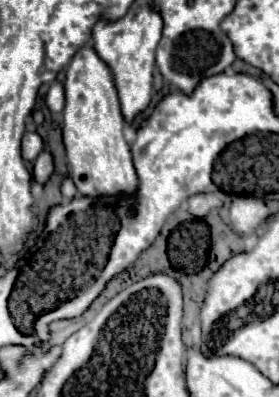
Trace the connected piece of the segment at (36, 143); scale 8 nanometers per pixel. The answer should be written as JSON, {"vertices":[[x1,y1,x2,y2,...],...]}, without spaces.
{"vertices":[[26,132,22,136,22,158,32,162,42,152,42,140,36,132]]}

